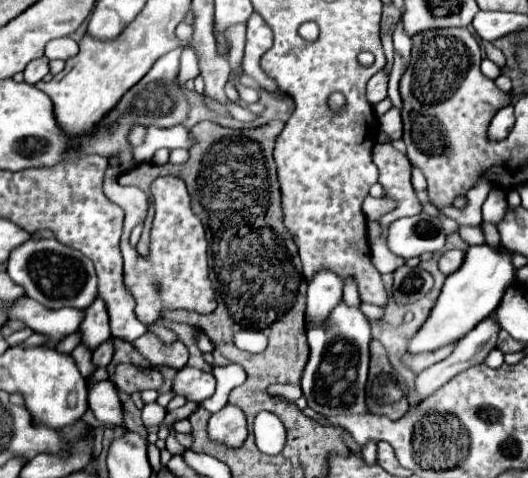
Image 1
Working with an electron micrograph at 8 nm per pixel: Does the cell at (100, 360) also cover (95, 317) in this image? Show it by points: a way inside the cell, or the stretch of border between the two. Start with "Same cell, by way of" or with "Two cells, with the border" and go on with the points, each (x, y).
Two cells, with the border (94, 351), (96, 348), (98, 348), (98, 346), (100, 346), (100, 344), (105, 344), (108, 340), (111, 340), (112, 338)

